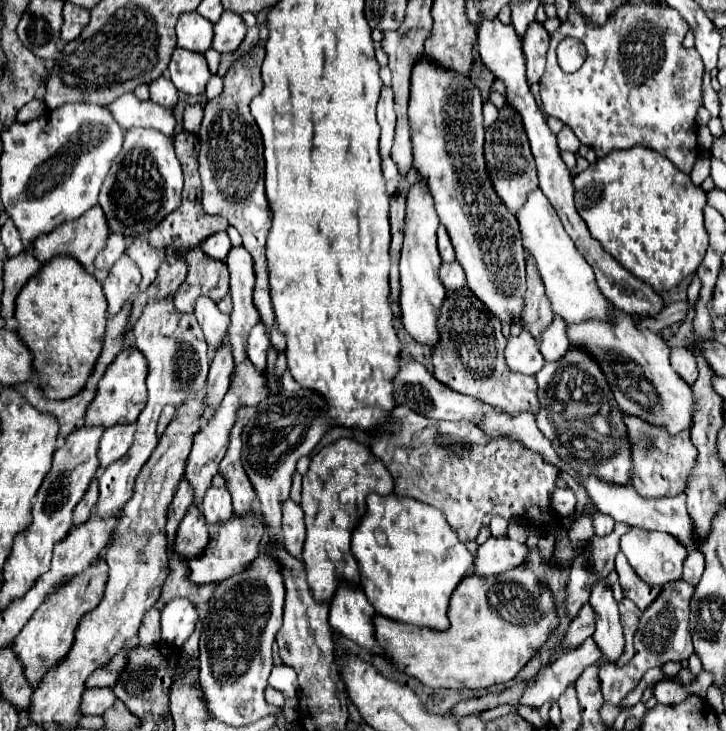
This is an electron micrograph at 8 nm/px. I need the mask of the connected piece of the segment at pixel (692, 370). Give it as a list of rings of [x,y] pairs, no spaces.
[[[678,347],[678,349],[672,349],[670,353],[670,363],[674,367],[674,371],[688,383],[692,385],[698,377],[698,367],[696,367],[696,359],[694,355],[690,355],[688,349],[684,347]]]

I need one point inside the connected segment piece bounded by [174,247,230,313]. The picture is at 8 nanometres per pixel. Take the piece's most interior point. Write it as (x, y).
(208, 277)

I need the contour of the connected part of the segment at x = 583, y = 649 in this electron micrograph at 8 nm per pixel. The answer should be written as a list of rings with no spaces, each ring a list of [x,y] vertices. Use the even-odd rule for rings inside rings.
[[[586,639],[580,647],[562,653],[552,665],[548,665],[546,669],[542,669],[532,683],[526,683],[526,689],[518,701],[518,705],[526,705],[532,709],[542,707],[548,701],[556,701],[562,691],[572,685],[580,673],[590,667],[596,659],[600,659],[602,653],[598,649],[598,645],[590,639]]]

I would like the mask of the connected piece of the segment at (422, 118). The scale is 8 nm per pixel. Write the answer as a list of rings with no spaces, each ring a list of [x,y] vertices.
[[[420,59],[420,63],[416,63],[416,67],[412,69],[412,87],[410,87],[410,103],[408,103],[408,121],[410,121],[410,131],[412,131],[412,155],[414,155],[414,167],[416,171],[422,175],[422,179],[426,181],[430,195],[434,199],[434,207],[438,213],[440,223],[446,227],[454,251],[456,251],[456,261],[464,267],[464,273],[468,277],[468,287],[470,291],[502,321],[502,323],[512,323],[514,317],[520,315],[522,305],[524,305],[524,293],[526,293],[526,269],[524,269],[524,247],[522,247],[522,237],[520,237],[520,229],[516,223],[516,217],[504,207],[504,203],[500,203],[500,197],[496,195],[492,181],[488,179],[488,167],[484,163],[484,125],[482,125],[482,97],[478,87],[472,83],[472,79],[468,75],[456,75],[456,71],[440,71],[440,67],[432,67],[432,63],[428,63],[428,59]]]

